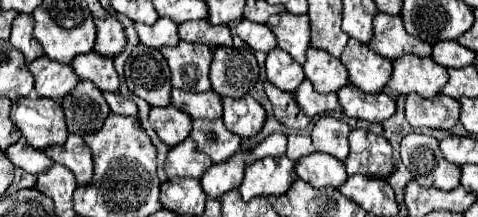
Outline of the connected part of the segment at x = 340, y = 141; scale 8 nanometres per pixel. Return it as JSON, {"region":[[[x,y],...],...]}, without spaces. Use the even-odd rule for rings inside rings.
{"region":[[[322,116],[312,128],[314,148],[318,152],[330,154],[330,156],[344,162],[348,158],[348,152],[350,152],[348,132],[350,132],[350,126],[346,122],[336,120],[332,116]]]}

